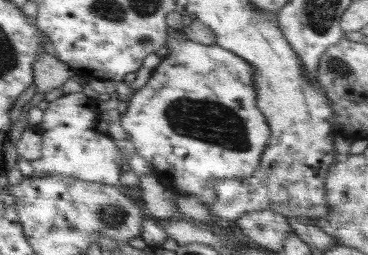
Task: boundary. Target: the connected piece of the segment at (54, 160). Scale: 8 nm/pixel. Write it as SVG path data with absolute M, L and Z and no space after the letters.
M83 92L64 94L49 102L43 111L42 122L38 124L36 132L42 138L42 155L31 161L34 171L47 174L74 176L80 180L102 184L116 185L120 178L120 150L115 140L98 134L90 129L94 120L100 117L100 108L96 99L90 100Z

